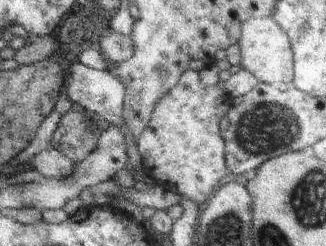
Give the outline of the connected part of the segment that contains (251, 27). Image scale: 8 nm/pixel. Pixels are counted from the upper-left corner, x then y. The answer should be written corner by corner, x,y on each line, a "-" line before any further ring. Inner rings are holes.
252,17
240,25
240,57
242,67
258,81
292,84
294,79
293,51
289,37
270,17

